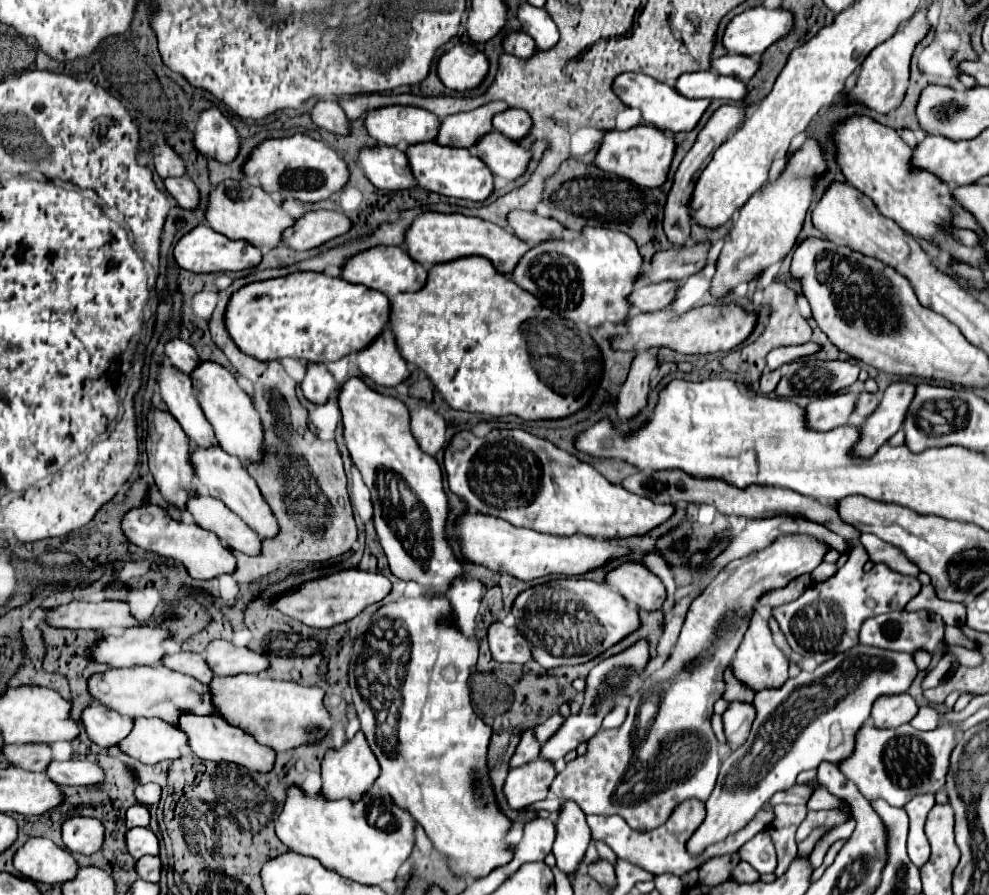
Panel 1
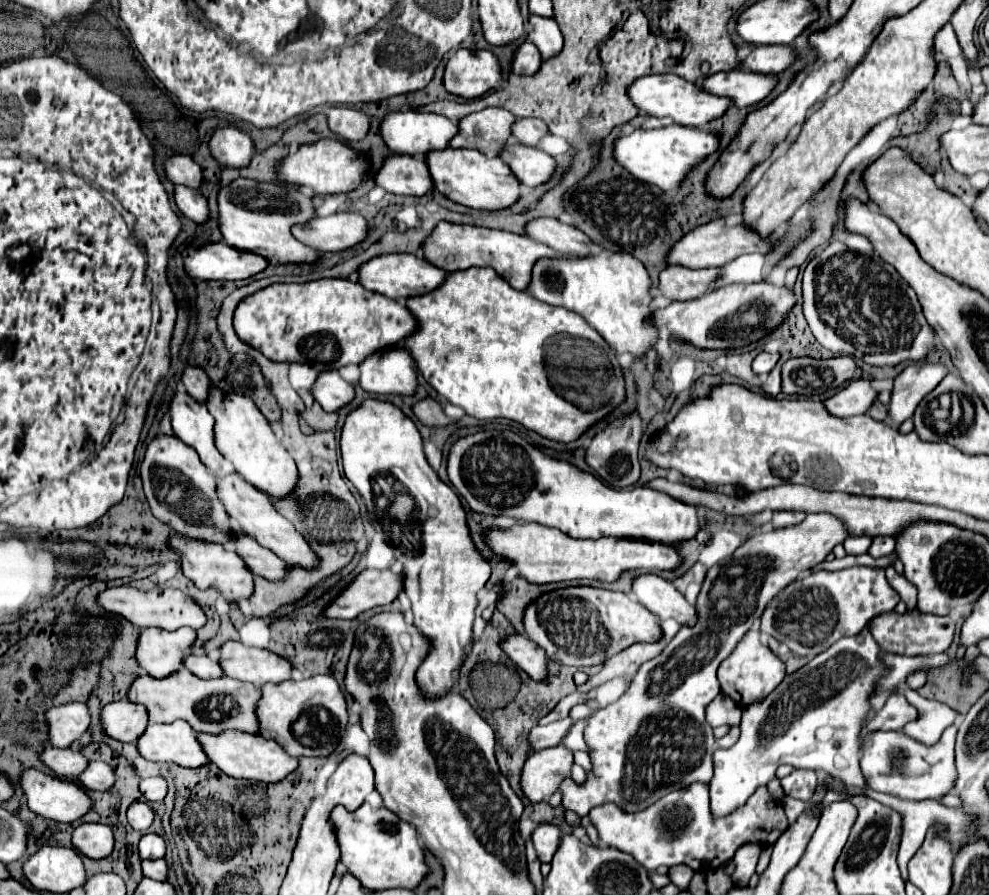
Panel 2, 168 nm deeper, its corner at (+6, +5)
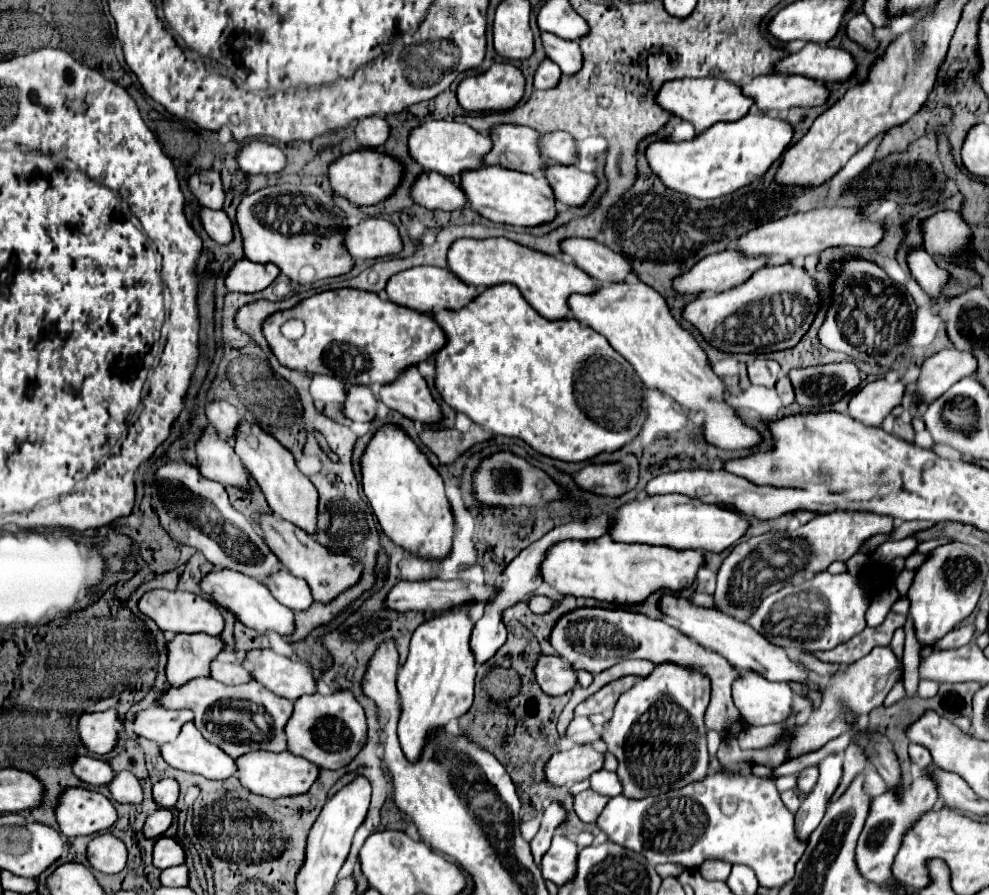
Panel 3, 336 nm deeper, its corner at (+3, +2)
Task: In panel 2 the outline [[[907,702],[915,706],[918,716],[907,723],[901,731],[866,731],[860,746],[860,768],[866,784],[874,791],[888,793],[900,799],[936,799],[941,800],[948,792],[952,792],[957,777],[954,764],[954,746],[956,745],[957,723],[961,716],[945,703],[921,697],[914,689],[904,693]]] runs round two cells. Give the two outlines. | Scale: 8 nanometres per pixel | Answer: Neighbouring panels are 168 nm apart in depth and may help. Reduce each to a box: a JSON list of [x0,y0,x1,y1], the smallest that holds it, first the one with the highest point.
[[903,689,961,745],[860,724,958,800]]

